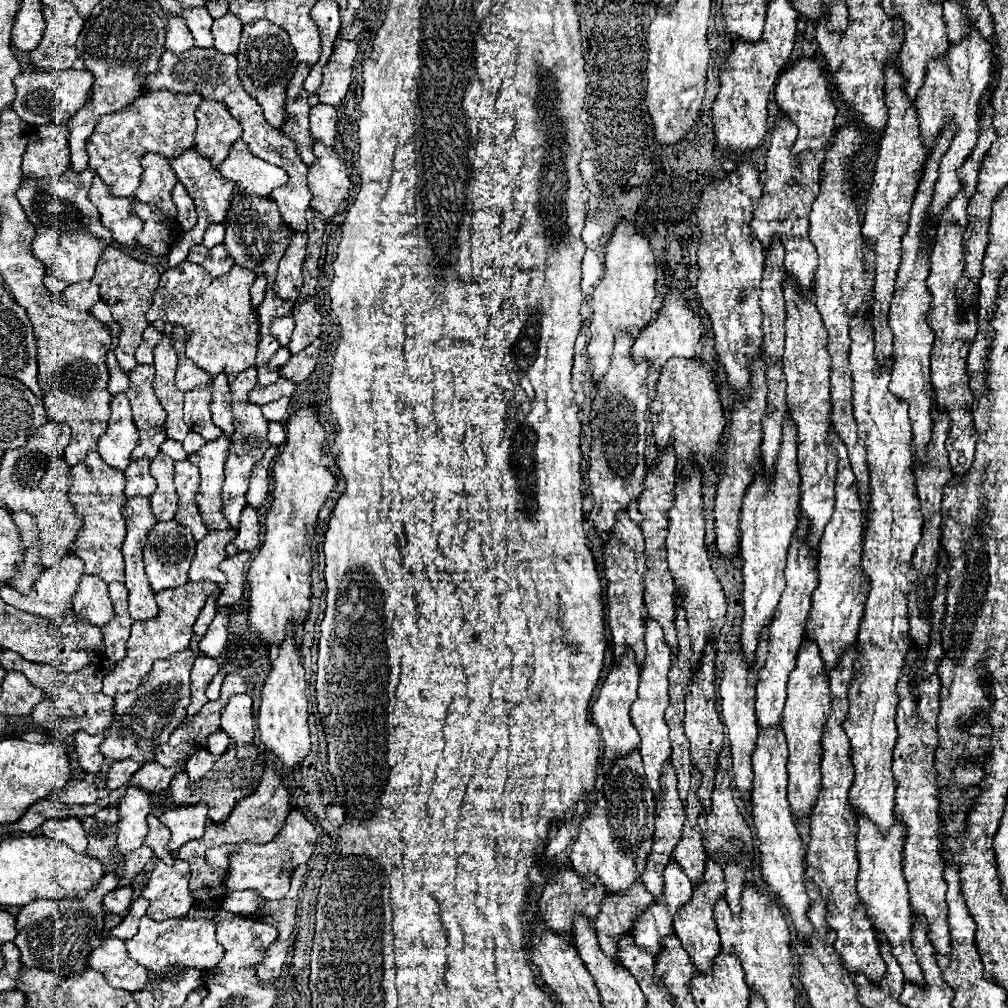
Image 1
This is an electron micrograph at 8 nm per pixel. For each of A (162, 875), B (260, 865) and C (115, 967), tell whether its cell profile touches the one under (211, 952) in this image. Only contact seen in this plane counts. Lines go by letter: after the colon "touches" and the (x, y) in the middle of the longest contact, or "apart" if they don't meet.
A: touches (165, 919)
B: apart
C: touches (148, 967)

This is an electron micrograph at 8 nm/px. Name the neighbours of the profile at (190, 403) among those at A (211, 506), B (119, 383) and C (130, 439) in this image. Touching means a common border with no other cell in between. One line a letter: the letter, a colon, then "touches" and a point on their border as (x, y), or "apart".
A: touches (215, 438)
B: apart
C: apart

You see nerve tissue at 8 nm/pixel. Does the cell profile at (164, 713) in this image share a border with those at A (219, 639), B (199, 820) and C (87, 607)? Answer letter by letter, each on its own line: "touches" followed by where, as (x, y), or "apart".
A: touches (205, 633)
B: apart
C: apart

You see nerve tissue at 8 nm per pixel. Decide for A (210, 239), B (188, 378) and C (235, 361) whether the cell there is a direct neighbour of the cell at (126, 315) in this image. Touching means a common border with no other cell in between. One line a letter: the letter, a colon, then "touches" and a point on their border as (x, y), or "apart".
A: apart
B: apart
C: touches (151, 300)

